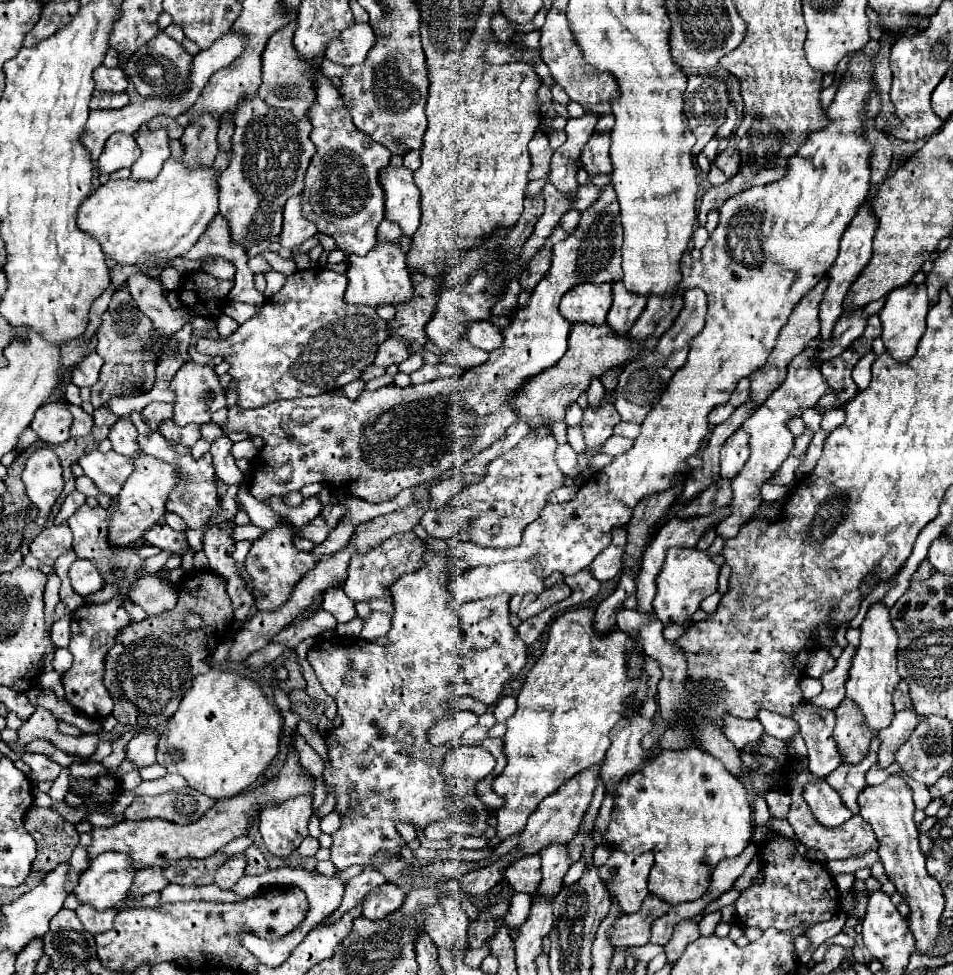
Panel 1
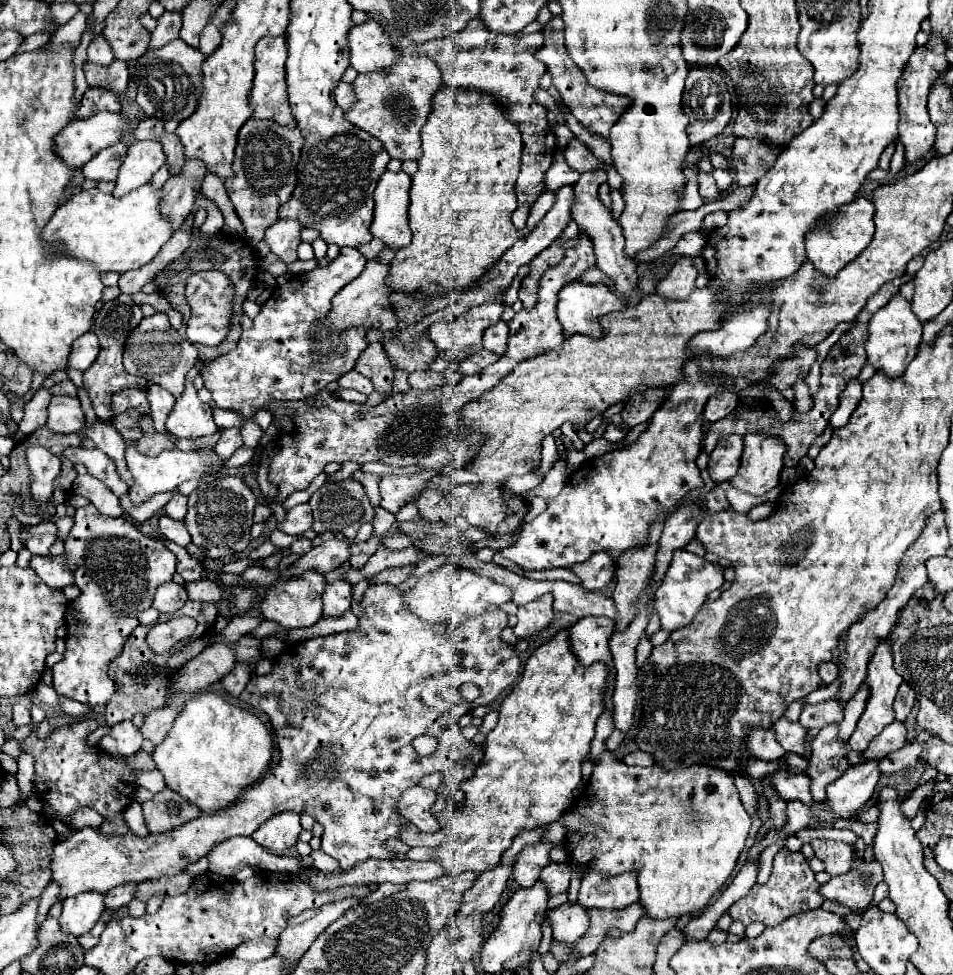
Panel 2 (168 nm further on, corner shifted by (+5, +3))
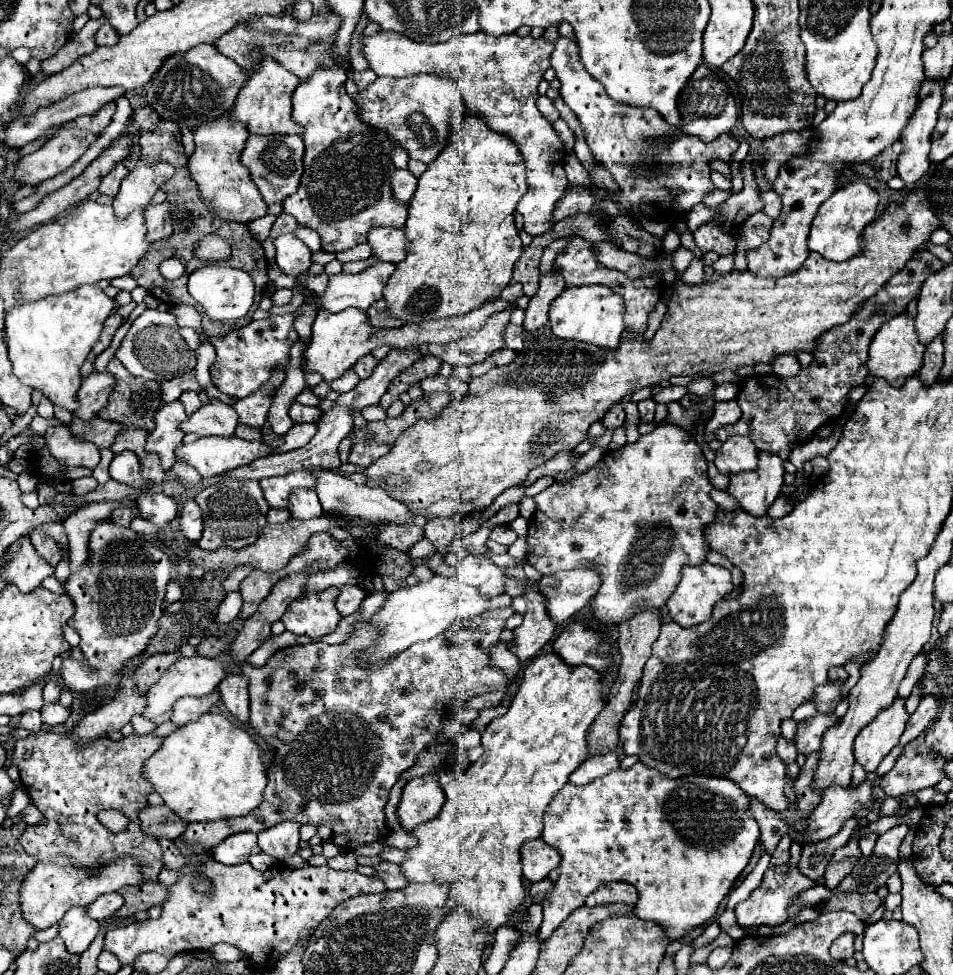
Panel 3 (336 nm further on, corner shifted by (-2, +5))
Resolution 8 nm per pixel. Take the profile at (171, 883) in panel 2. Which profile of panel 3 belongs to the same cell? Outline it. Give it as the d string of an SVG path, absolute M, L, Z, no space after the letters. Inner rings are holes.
M144 882L140 886L124 886L124 890L118 890L124 896L124 906L116 912L118 918L134 916L140 910L148 910L152 906L162 906L168 898L168 888L164 888L160 882Z

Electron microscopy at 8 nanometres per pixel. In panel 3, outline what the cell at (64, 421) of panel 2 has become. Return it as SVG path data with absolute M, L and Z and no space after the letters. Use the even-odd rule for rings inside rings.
M92 372L80 386L76 400L80 404L78 410L72 414L80 418L82 422L88 422L88 418L94 418L108 402L108 394L112 390L112 376L104 372Z

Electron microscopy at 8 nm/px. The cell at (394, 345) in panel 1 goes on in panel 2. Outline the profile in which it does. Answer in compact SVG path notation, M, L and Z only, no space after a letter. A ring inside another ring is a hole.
M373 342L369 344L363 354L359 356L357 364L355 364L355 370L363 376L367 376L375 390L379 394L383 394L385 398L391 396L391 386L393 386L393 366L389 362L389 358L385 356L385 350L383 350L383 344L381 342Z

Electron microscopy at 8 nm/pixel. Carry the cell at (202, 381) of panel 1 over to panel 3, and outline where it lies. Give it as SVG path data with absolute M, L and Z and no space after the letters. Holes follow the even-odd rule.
M210 398L186 422L180 424L184 432L196 432L198 436L232 436L238 426L238 418L232 406Z

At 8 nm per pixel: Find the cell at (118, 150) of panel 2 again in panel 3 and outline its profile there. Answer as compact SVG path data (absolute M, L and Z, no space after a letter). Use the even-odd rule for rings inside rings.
M118 162L116 166L114 166L114 170L112 172L108 172L104 178L102 178L102 182L100 182L100 194L110 194L110 196L116 196L118 194L118 188L120 188L120 182L122 182L122 178L128 174L128 168L122 164L122 162Z

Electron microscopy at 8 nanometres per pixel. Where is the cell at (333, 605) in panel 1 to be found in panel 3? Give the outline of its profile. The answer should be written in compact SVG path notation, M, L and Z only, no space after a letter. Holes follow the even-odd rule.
M346 584L346 586L340 588L340 596L336 600L336 610L342 616L350 616L350 614L360 610L360 604L362 604L364 598L366 598L366 592L360 586Z

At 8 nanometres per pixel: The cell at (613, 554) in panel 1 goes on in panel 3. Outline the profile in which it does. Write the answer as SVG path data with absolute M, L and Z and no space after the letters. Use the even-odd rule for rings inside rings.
M574 568L542 576L540 592L548 598L548 614L556 624L584 608L600 588L600 574L592 568Z

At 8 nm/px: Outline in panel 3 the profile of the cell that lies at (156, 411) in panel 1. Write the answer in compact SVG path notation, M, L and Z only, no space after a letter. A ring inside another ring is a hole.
M74 418L70 422L70 430L76 438L80 440L88 440L92 444L96 444L98 448L110 448L112 442L116 440L116 434L122 432L122 428L118 426L118 422L110 422L110 420L102 420L102 418L92 418L90 422L82 422L78 418Z

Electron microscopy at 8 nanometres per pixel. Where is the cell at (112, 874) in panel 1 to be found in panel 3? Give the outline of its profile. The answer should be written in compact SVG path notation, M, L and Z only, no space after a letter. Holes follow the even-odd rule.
M78 906L78 908L70 908L64 918L60 920L60 932L58 936L64 940L66 948L70 952L84 952L90 942L94 940L94 936L98 934L100 924L94 918L88 918L88 910Z

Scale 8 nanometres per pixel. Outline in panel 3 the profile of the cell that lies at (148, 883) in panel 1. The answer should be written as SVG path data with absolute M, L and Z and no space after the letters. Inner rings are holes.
M118 892L112 894L102 894L100 898L96 898L90 906L88 906L88 914L96 920L104 920L112 914L116 914L124 904L124 898Z

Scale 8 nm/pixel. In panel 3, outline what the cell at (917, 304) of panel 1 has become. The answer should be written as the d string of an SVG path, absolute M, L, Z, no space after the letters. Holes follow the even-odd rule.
M902 312L890 320L884 322L884 326L876 332L872 344L870 344L870 358L868 358L868 370L872 376L884 378L892 386L902 386L906 378L916 374L922 366L924 346L918 340L918 334L914 330L914 318L908 312Z

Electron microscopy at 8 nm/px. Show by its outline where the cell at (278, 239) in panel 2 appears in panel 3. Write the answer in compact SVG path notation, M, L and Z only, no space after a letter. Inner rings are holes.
M294 234L278 236L274 240L274 246L276 246L276 264L282 272L290 276L298 276L300 272L306 272L310 268L312 252Z

